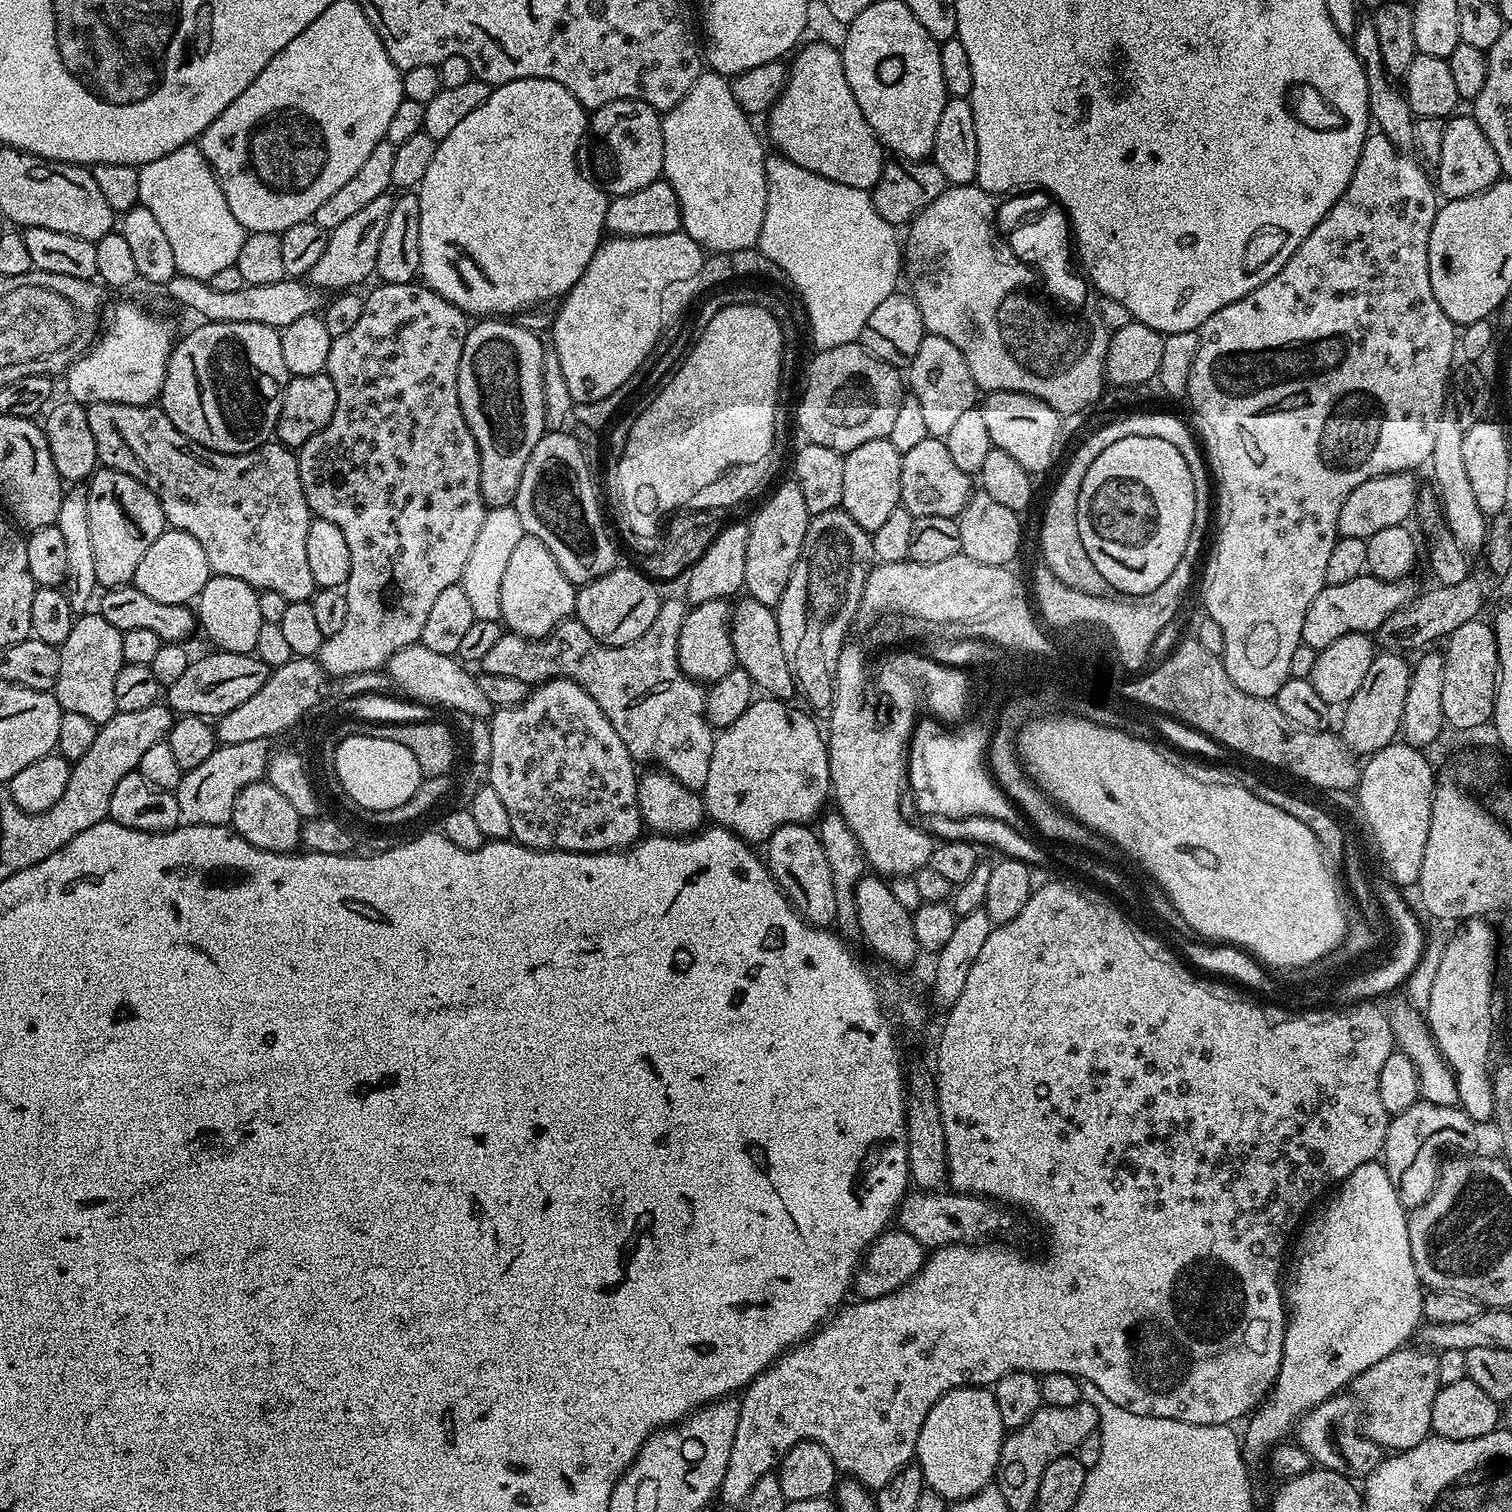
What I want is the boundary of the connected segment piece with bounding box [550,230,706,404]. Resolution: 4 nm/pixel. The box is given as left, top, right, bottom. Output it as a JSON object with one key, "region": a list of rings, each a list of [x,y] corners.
{"region":[[[683,230],[679,232],[671,232],[670,234],[662,234],[661,236],[612,236],[611,238],[605,239],[603,243],[601,243],[600,248],[598,249],[598,251],[596,251],[596,253],[594,254],[594,258],[590,262],[590,266],[586,266],[586,270],[582,274],[582,278],[578,278],[578,282],[576,283],[576,285],[573,286],[573,288],[568,292],[567,296],[563,297],[563,300],[559,303],[558,307],[560,307],[560,309],[557,310],[556,316],[554,312],[554,319],[551,321],[550,324],[550,333],[553,338],[554,349],[557,350],[559,365],[562,366],[562,375],[566,380],[566,387],[570,392],[570,398],[572,399],[572,401],[577,404],[596,403],[599,400],[606,398],[608,395],[614,394],[614,392],[618,390],[618,388],[622,386],[622,384],[626,382],[626,380],[630,378],[630,376],[634,374],[636,370],[638,370],[638,366],[641,365],[642,360],[650,354],[653,346],[655,346],[656,340],[661,339],[662,336],[662,327],[660,324],[659,315],[661,313],[660,305],[662,296],[664,295],[664,291],[671,284],[674,284],[676,282],[682,282],[683,280],[686,280],[688,278],[694,278],[694,274],[698,274],[698,270],[702,270],[702,262],[704,261],[705,255],[705,249],[701,248],[698,242],[694,242],[694,238],[690,238],[689,236],[687,236],[687,234],[683,232]]]}

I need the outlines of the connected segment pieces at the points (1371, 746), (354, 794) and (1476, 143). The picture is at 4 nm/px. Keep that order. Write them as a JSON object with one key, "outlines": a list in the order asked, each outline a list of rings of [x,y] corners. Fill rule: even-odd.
{"outlines":[[[[1381,651],[1374,658],[1374,662],[1370,662],[1370,671],[1366,673],[1362,686],[1358,686],[1354,698],[1350,698],[1347,704],[1343,705],[1344,721],[1341,722],[1340,728],[1338,724],[1338,735],[1344,741],[1344,747],[1357,757],[1367,758],[1373,752],[1382,750],[1387,744],[1397,739],[1402,722],[1402,706],[1406,702],[1406,694],[1412,677],[1409,661],[1406,662],[1403,658],[1405,657],[1399,651]]],[[[351,736],[335,745],[336,780],[344,787],[351,803],[370,811],[392,810],[396,806],[409,801],[422,779],[420,767],[406,750],[406,746],[398,746],[398,742],[386,742],[386,738],[373,736]]],[[[1470,114],[1460,115],[1453,115],[1444,125],[1442,158],[1438,158],[1438,166],[1434,170],[1435,187],[1445,201],[1470,198],[1485,192],[1502,176],[1498,154],[1494,154],[1494,146],[1486,142],[1486,134],[1482,134],[1476,119]]]]}

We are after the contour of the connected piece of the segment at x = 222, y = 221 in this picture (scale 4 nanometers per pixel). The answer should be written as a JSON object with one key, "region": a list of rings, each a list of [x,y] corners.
{"region":[[[193,142],[166,154],[166,158],[154,158],[154,162],[139,165],[138,194],[140,204],[154,214],[158,226],[166,233],[170,247],[174,253],[174,266],[177,273],[190,278],[207,281],[214,274],[226,270],[226,266],[236,263],[238,250],[242,250],[242,242],[246,235],[244,227],[234,218],[230,206],[226,202],[226,194],[222,194],[222,186],[212,173],[208,159],[202,154],[199,143]]]}

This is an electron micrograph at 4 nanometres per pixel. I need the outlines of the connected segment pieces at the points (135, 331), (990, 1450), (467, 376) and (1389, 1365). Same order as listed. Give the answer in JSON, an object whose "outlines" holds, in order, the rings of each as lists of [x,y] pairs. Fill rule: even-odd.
{"outlines":[[[[116,304],[108,312],[108,325],[103,325],[98,339],[83,356],[78,357],[69,366],[67,395],[82,405],[98,402],[114,402],[115,404],[146,404],[151,405],[159,397],[164,385],[164,375],[168,359],[177,339],[178,332],[172,329],[168,320],[139,308],[136,304]]],[[[984,1386],[955,1388],[942,1394],[938,1402],[930,1406],[926,1422],[922,1422],[922,1434],[918,1434],[914,1460],[922,1470],[927,1487],[942,1494],[942,1498],[946,1501],[965,1500],[993,1483],[1005,1435],[1006,1429],[1002,1422],[1002,1414],[998,1414],[995,1391]]],[[[484,318],[473,323],[462,346],[462,358],[458,362],[458,402],[474,434],[474,442],[480,455],[480,489],[488,508],[511,505],[518,494],[518,482],[522,482],[522,470],[544,436],[544,360],[541,337],[529,328],[508,318]]],[[[1413,1346],[1399,1348],[1394,1354],[1386,1354],[1382,1362],[1374,1362],[1370,1370],[1363,1372],[1357,1380],[1350,1385],[1351,1395],[1354,1397],[1359,1411],[1362,1413],[1362,1424],[1366,1435],[1381,1449],[1392,1452],[1404,1452],[1407,1448],[1418,1446],[1432,1432],[1432,1411],[1434,1398],[1440,1393],[1442,1387],[1438,1378],[1438,1362],[1431,1351],[1419,1352]]]]}

